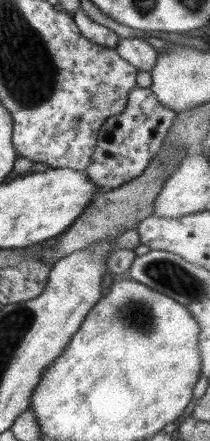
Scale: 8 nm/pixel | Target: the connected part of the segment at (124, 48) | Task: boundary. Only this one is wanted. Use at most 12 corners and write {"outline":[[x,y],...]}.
{"outline":[[120,38],[115,51],[150,72],[158,51],[141,38]]}

